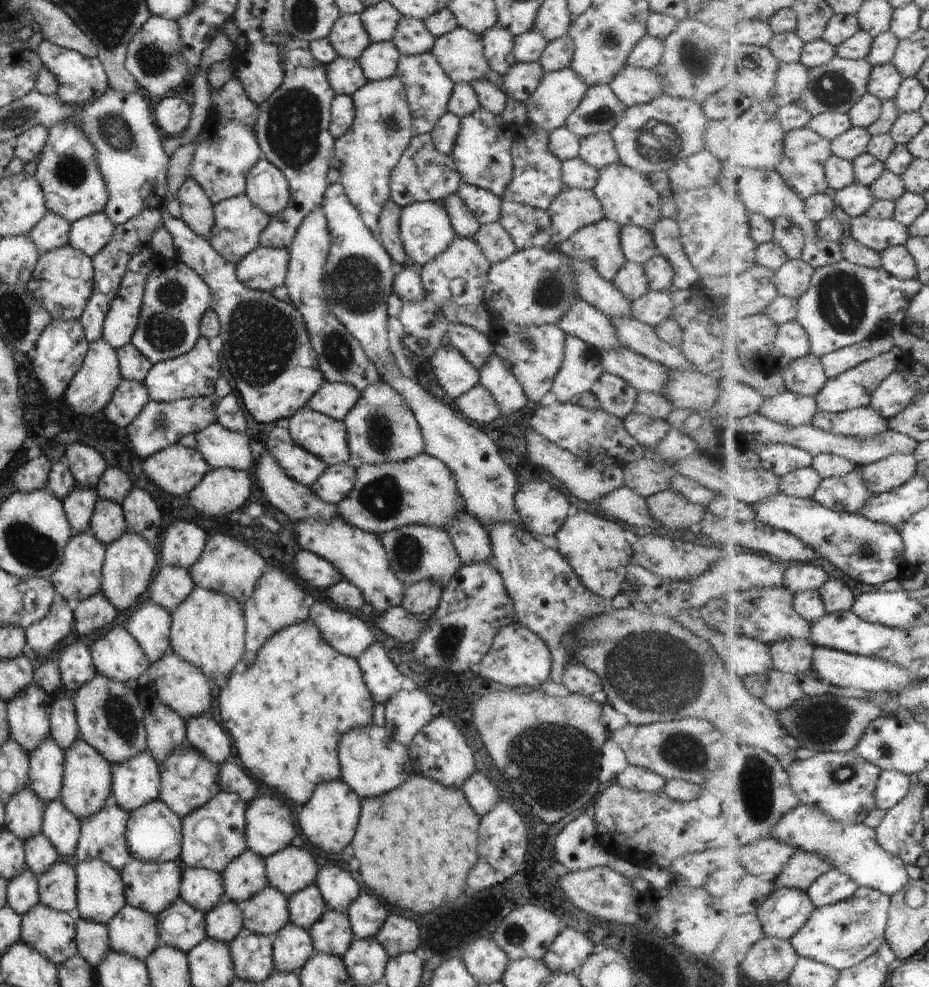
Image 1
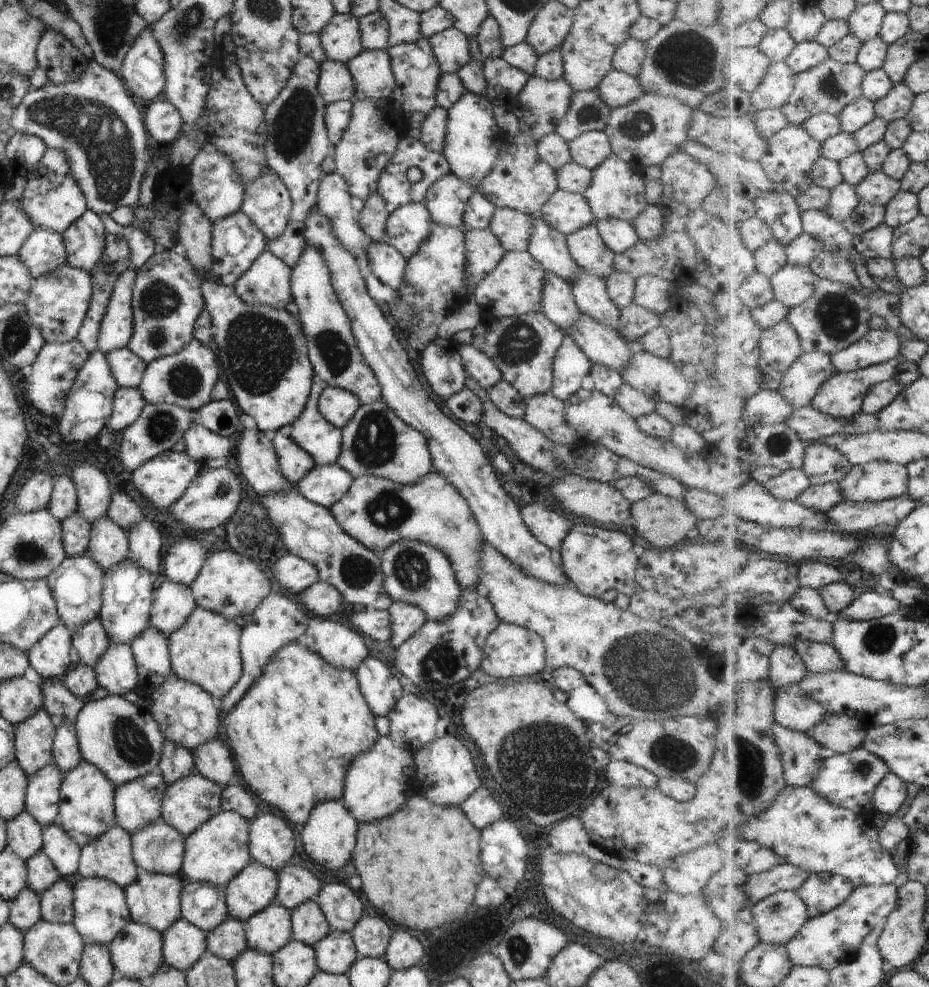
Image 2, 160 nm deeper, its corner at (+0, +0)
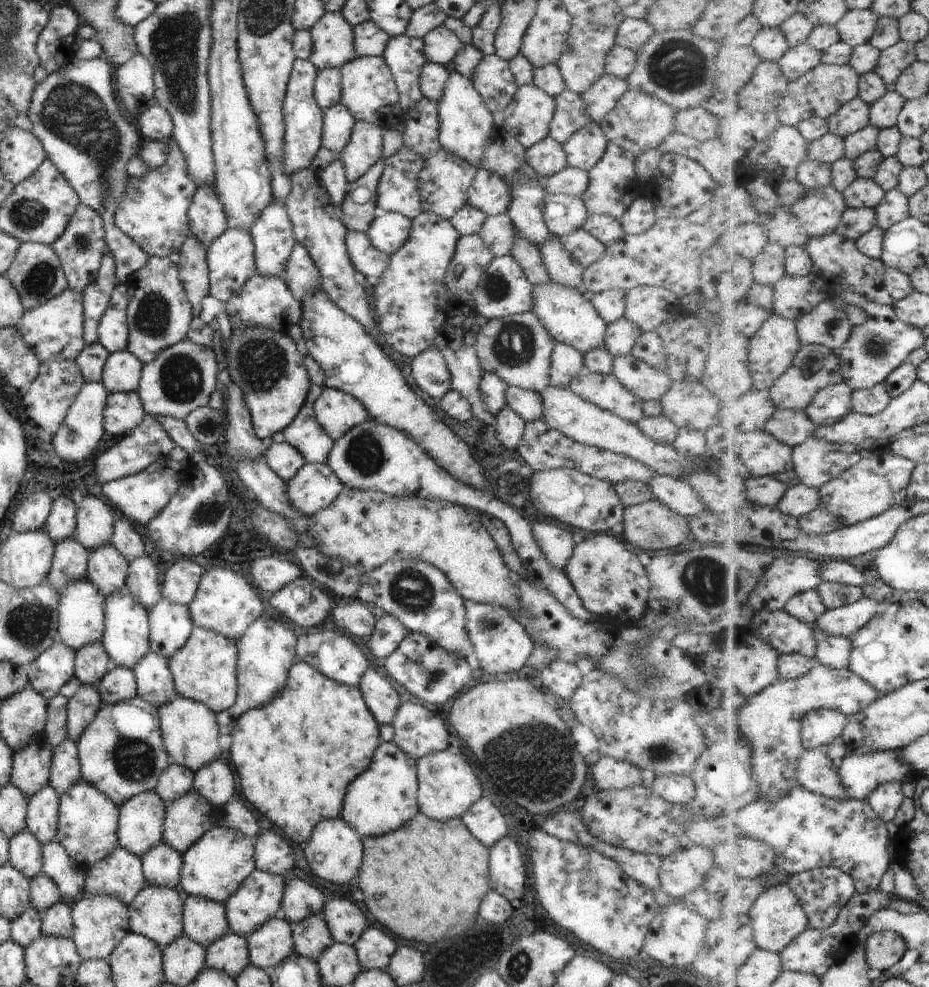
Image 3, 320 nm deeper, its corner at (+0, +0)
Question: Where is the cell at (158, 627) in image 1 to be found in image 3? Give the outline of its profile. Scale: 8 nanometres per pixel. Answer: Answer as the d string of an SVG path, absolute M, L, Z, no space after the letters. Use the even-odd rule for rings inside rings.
M147 653L132 666L136 695L155 708L168 703L175 696L171 673L166 660L155 653Z

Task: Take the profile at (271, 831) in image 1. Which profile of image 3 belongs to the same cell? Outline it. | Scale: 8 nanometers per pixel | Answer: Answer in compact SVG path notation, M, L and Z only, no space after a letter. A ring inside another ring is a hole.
M270 830L255 837L253 848L254 867L261 872L274 875L289 874L295 870L288 840L281 839L281 833Z

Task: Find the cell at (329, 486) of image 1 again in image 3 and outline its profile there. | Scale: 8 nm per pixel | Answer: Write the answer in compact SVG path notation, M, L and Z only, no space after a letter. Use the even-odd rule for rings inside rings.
M305 463L283 482L288 506L305 517L331 504L344 488L325 463Z

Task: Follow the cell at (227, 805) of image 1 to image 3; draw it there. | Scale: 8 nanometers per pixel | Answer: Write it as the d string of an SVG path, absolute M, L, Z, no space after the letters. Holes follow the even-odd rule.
M221 824L209 829L181 855L178 883L183 893L189 897L223 905L251 871L256 869L253 844L253 838L243 836Z

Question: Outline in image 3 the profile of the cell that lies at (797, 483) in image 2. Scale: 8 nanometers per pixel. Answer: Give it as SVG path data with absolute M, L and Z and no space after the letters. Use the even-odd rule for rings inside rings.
M776 476L753 477L746 480L748 500L757 507L777 508L788 486Z

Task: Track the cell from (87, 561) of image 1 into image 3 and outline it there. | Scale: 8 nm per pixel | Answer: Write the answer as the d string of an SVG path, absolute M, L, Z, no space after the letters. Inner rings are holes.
M83 578L81 581L69 583L58 596L57 640L74 652L82 646L100 642L104 631L103 616L104 598Z

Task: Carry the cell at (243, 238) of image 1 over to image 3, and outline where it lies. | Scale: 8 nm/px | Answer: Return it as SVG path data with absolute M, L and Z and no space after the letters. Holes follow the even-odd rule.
M239 229L226 231L206 246L206 263L208 268L208 294L219 302L226 302L255 273L254 246L248 232Z

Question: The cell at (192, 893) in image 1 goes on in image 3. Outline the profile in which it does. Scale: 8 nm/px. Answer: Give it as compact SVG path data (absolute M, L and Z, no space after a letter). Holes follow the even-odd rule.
M189 896L183 900L182 934L189 940L200 944L205 950L212 942L215 942L219 937L227 935L229 932L224 905Z

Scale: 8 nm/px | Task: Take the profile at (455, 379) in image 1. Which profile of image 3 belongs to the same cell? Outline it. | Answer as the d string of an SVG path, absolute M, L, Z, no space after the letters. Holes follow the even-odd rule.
M431 346L411 359L413 384L431 398L441 398L450 388L450 378L441 353Z

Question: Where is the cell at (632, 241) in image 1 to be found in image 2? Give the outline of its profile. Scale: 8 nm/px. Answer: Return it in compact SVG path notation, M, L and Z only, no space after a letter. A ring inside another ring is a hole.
M618 218L595 219L593 223L603 244L614 253L629 248L638 238L629 221Z

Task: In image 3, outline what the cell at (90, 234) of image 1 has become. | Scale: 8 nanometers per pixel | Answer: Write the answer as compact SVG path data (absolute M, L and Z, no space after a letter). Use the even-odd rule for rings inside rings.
M79 203L69 217L63 232L50 247L59 259L60 267L66 278L67 289L81 293L94 279L100 265L100 258L107 252L99 215L88 206Z

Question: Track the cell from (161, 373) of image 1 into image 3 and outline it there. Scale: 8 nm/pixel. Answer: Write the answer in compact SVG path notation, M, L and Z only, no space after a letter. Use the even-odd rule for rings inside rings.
M183 340L163 349L148 363L142 363L137 388L141 408L145 414L182 419L194 408L205 407L210 394L220 384L218 363L211 348Z

